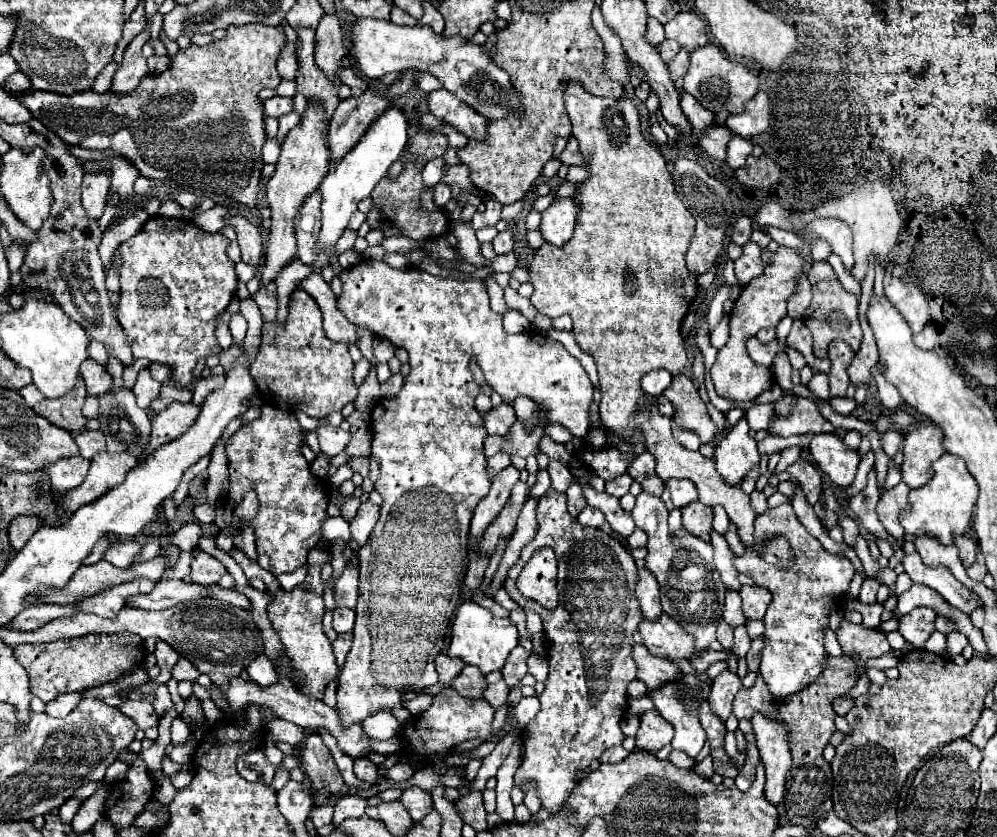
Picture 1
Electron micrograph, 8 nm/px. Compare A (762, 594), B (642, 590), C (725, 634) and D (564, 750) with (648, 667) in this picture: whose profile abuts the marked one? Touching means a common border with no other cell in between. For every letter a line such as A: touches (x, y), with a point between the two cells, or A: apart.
A: apart
B: apart
C: apart
D: touches (633, 660)

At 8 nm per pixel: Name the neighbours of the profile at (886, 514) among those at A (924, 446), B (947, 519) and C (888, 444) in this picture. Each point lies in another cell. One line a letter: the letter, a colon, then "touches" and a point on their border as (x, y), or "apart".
A: touches (906, 484)
B: touches (903, 511)
C: apart

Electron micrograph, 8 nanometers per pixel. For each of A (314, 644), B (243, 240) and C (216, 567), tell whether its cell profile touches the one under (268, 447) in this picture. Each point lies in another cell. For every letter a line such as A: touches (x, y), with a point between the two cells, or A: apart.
A: touches (265, 569)
B: apart
C: apart

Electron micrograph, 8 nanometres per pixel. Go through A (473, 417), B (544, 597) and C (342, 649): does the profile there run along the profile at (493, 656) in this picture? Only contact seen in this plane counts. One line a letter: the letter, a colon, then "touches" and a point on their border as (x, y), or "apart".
A: touches (455, 610)
B: apart
C: apart

